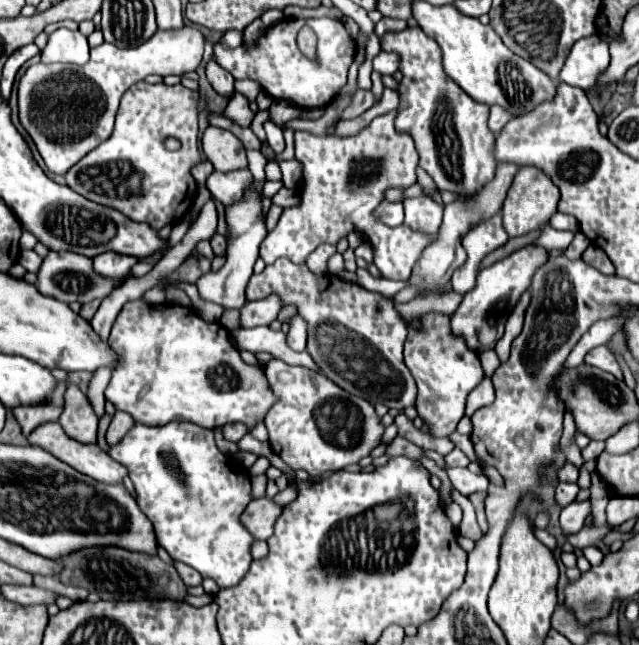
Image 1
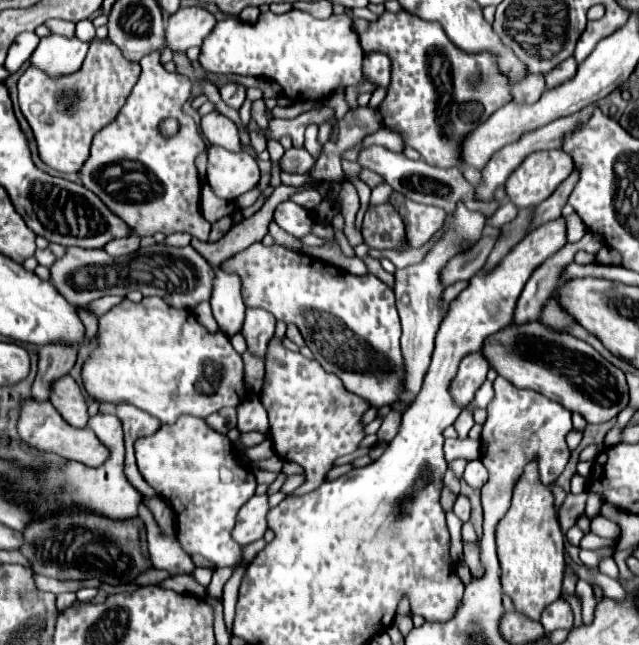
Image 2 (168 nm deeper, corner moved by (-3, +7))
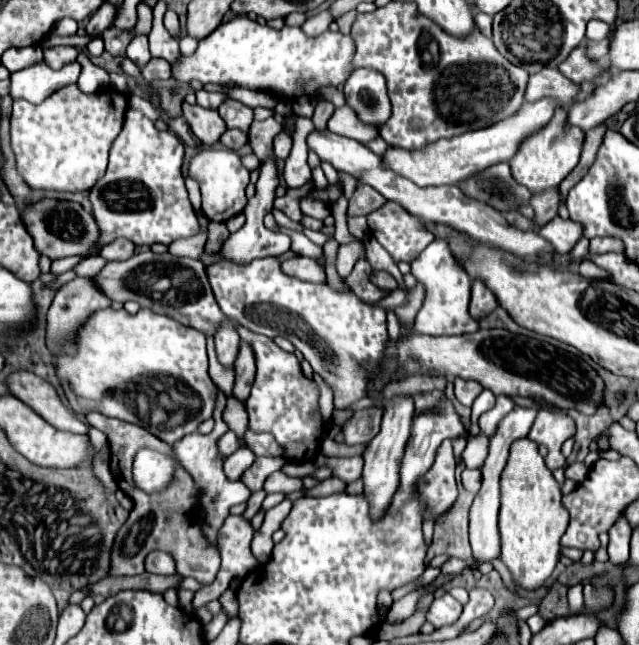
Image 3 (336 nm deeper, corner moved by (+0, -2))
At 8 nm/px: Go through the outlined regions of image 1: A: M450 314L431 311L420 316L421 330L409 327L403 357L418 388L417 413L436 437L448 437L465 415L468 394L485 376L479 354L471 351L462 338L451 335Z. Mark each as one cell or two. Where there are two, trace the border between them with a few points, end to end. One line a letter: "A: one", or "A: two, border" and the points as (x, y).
A: one

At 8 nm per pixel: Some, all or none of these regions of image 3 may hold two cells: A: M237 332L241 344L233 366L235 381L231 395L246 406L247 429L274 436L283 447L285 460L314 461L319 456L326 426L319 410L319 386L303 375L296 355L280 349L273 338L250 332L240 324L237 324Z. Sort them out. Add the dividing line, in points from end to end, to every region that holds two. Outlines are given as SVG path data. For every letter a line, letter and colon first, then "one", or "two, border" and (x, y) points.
A: two, border (241, 343), (244, 342), (250, 347), (255, 363), (253, 383), (249, 395), (244, 402)

